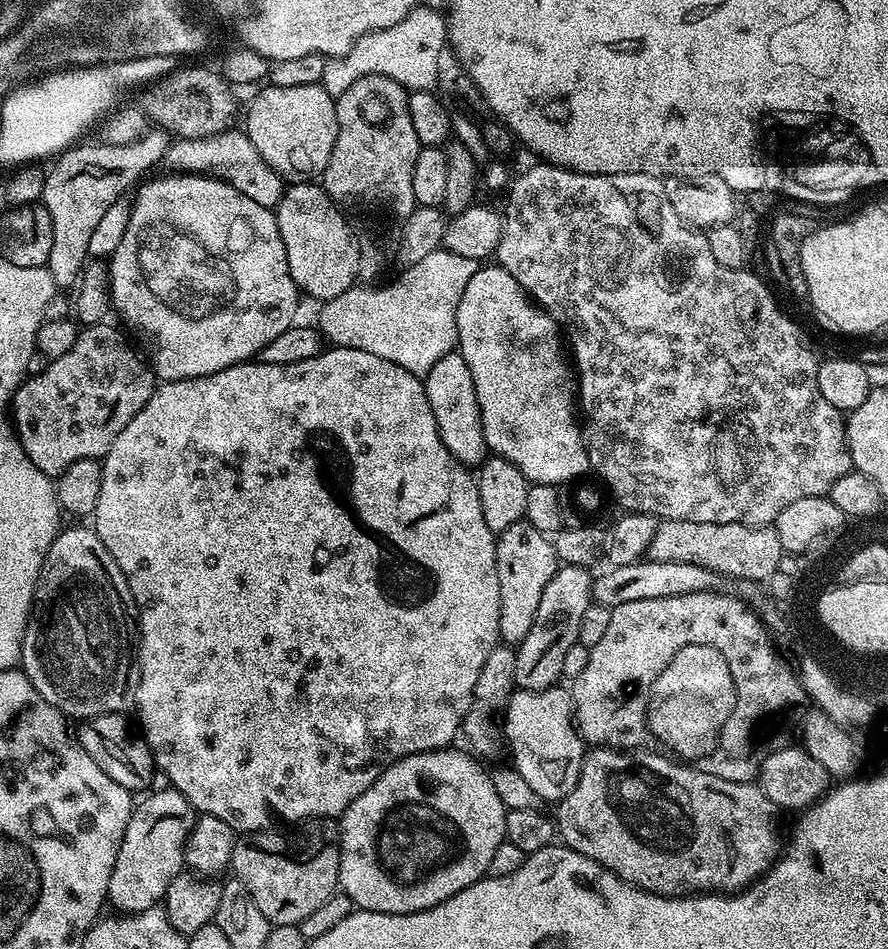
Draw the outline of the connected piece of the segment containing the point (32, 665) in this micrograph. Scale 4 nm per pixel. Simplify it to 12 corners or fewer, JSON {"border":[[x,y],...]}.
{"border":[[56,533],[20,658],[65,717],[133,711],[130,586]]}

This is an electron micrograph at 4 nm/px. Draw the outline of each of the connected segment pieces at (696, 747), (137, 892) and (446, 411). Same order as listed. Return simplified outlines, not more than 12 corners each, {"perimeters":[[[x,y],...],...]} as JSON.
{"perimeters":[[[687,644],[648,699],[679,759],[714,752],[736,705],[724,653]],[[182,793],[132,809],[108,887],[117,913],[163,901],[198,813]],[[458,350],[423,377],[446,448],[465,466],[490,449]]]}

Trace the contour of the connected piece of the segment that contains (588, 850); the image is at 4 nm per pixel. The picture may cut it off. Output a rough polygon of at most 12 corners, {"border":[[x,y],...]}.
{"border":[[596,746],[558,836],[659,896],[731,894],[778,809],[649,750]]}

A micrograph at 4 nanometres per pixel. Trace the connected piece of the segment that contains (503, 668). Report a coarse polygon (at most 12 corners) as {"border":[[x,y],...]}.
{"border":[[497,643],[462,725],[489,762],[506,741],[498,717],[516,687],[516,648]]}

